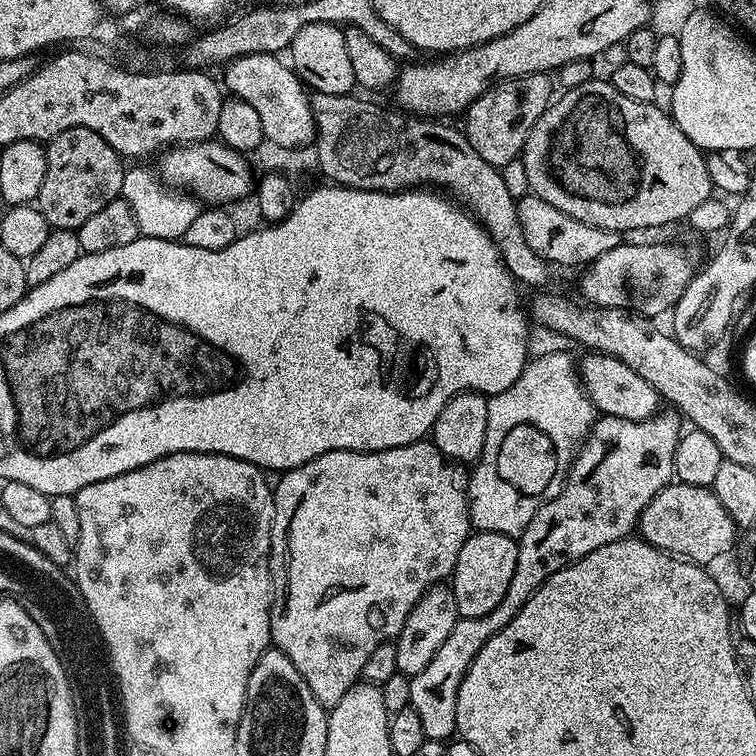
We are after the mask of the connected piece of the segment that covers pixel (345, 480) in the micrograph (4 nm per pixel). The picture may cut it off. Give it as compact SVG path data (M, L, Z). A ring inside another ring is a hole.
M425 438L415 440L412 444L406 446L398 446L390 450L378 450L377 452L351 452L350 450L334 450L322 454L318 458L314 458L310 462L306 462L297 468L290 468L283 473L278 482L278 486L274 491L274 499L276 501L276 513L274 514L274 522L272 523L272 554L270 557L270 567L272 569L272 609L270 610L270 630L272 631L272 644L278 650L282 650L282 654L286 654L286 658L290 658L290 662L294 662L294 666L298 670L298 674L302 674L302 678L306 678L306 686L310 686L310 694L314 694L314 698L318 698L318 702L325 710L331 710L334 706L338 706L338 702L342 702L342 694L346 694L346 690L350 690L350 686L354 686L361 679L360 671L362 666L366 666L366 658L370 658L373 650L378 650L378 646L395 641L396 635L402 630L402 626L406 622L406 618L410 614L410 610L414 610L414 606L418 602L418 598L422 598L422 594L426 594L426 590L430 586L447 581L451 577L454 566L458 562L458 550L462 550L462 542L466 542L466 538L473 531L472 519L468 516L468 497L465 489L456 485L456 480L452 477L449 461L438 451L436 445L431 439Z

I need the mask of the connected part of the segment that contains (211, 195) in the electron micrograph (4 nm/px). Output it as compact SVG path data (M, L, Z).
M219 139L199 140L193 144L181 144L167 149L160 160L158 175L165 184L195 194L205 205L228 206L231 200L240 200L254 188L252 168L245 157L234 149L221 144Z

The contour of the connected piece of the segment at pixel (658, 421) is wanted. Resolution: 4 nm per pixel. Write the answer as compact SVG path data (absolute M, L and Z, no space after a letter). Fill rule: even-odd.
M661 410L642 422L601 415L592 425L579 452L572 459L562 490L550 502L546 502L538 510L538 514L534 514L534 518L530 518L530 526L526 526L526 530L518 537L518 566L514 566L514 578L510 578L510 586L502 597L502 602L498 602L498 606L490 610L490 614L482 614L482 618L461 616L454 630L450 630L446 642L438 646L438 651L426 665L426 670L411 677L410 707L422 722L424 739L448 742L457 735L460 687L462 678L466 678L466 670L470 670L474 658L478 656L478 650L482 650L486 642L490 642L494 634L502 630L502 626L510 624L514 614L518 614L524 603L532 599L532 595L537 592L538 586L542 586L542 582L546 582L546 578L555 576L558 570L571 566L575 560L587 558L591 552L598 550L598 546L619 544L625 538L631 537L628 536L631 532L637 531L640 515L650 498L654 498L654 494L658 494L667 484L673 483L674 450L678 450L682 435L680 424L682 425L681 417L675 411Z

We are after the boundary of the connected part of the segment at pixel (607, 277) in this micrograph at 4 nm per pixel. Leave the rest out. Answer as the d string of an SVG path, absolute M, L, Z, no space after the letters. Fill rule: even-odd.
M623 242L583 269L580 292L589 305L627 308L649 318L671 313L678 298L698 271L698 263L680 244L629 244Z

